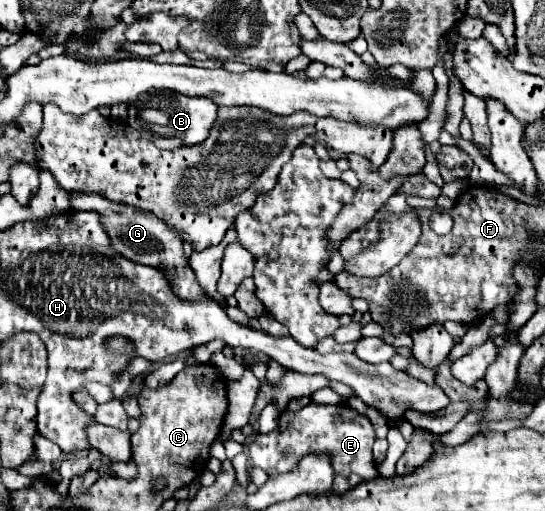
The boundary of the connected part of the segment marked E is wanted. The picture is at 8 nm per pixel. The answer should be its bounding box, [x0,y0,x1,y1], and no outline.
[249,403,379,491]

